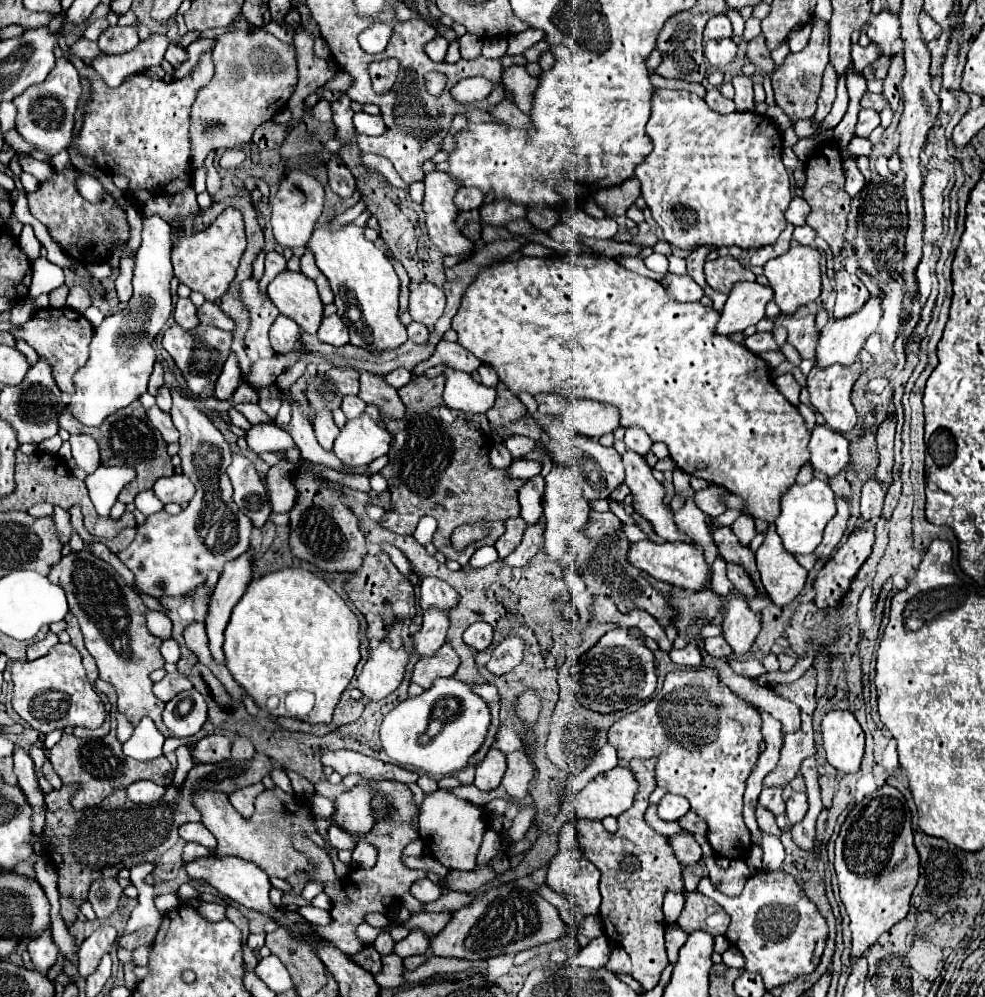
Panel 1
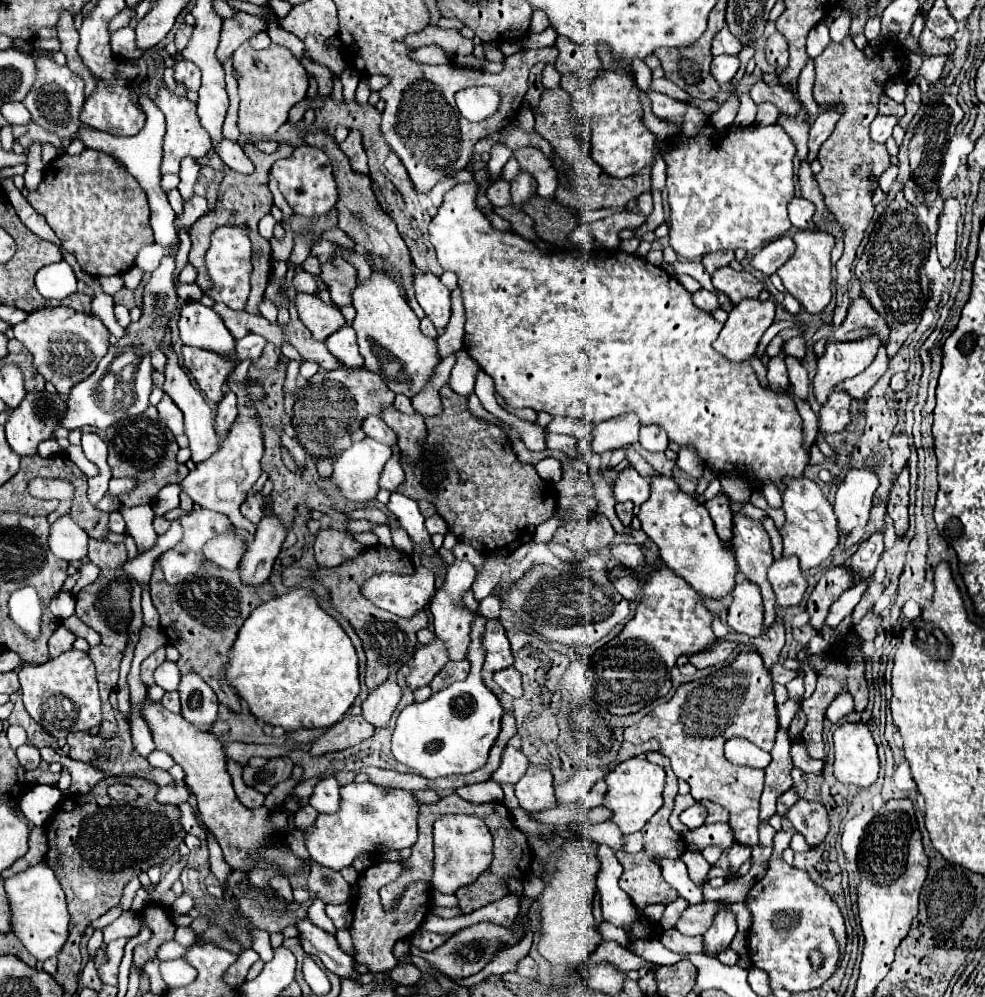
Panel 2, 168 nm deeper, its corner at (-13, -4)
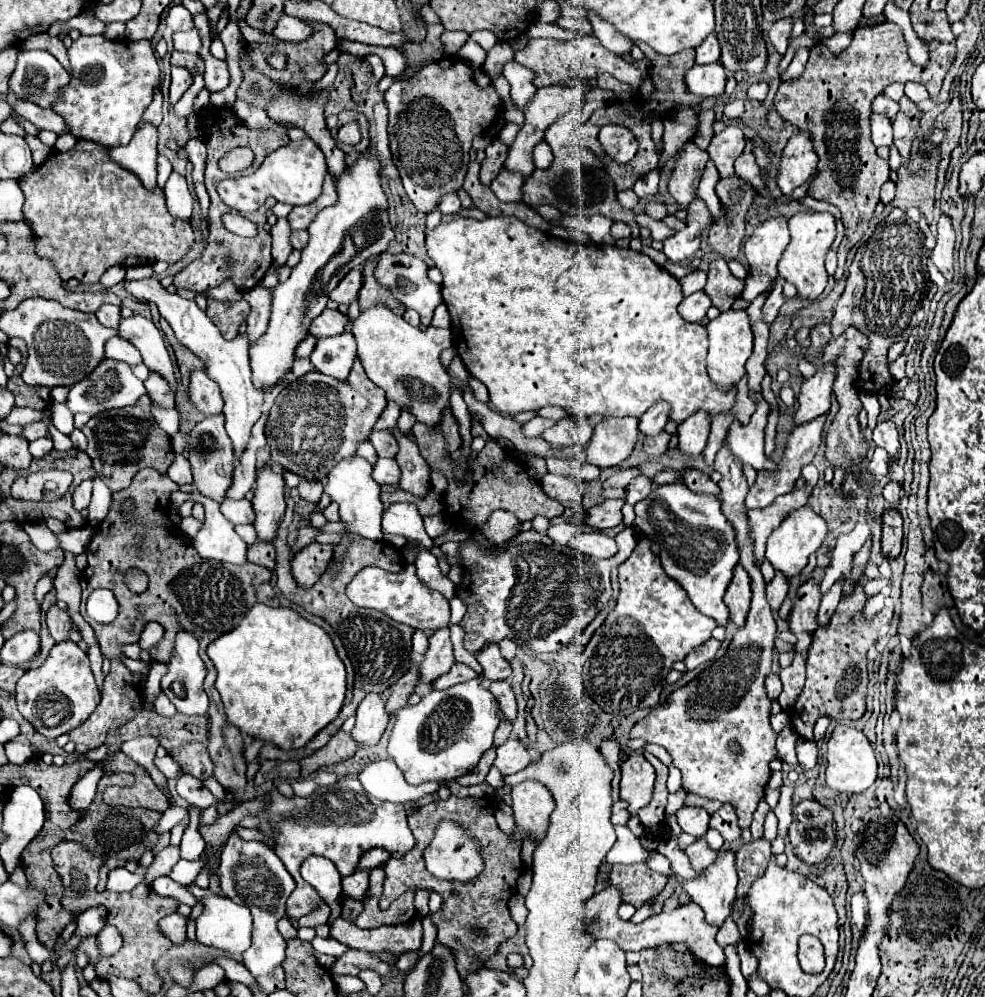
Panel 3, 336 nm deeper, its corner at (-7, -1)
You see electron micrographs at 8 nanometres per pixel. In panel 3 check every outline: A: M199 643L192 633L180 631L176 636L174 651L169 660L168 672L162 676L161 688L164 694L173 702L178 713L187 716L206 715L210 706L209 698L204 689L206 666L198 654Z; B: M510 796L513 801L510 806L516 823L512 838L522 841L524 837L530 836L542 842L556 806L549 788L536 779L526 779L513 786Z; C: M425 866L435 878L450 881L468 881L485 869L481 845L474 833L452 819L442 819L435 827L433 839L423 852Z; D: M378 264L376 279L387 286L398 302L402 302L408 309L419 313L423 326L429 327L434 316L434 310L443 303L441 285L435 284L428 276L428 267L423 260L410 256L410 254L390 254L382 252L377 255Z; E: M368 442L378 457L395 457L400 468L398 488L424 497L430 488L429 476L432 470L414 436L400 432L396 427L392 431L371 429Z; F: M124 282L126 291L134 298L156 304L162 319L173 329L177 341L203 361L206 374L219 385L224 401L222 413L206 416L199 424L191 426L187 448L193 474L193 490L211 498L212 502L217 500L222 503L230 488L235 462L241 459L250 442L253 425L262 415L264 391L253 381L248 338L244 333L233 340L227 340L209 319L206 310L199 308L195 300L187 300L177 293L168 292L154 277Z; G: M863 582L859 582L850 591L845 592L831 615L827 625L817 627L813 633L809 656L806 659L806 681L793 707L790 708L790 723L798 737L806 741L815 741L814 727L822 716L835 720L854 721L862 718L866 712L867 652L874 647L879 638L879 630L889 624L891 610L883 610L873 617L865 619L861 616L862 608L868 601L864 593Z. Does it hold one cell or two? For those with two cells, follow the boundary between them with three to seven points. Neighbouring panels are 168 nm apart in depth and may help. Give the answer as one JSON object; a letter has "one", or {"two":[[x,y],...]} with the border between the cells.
{"A":"one","B":"one","C":"one","D":"one","E":{"two":[[392,431],[391,433],[397,444],[395,456]]},"F":{"two":[[222,413],[224,416],[223,426],[231,443],[235,461]]},"G":"one"}

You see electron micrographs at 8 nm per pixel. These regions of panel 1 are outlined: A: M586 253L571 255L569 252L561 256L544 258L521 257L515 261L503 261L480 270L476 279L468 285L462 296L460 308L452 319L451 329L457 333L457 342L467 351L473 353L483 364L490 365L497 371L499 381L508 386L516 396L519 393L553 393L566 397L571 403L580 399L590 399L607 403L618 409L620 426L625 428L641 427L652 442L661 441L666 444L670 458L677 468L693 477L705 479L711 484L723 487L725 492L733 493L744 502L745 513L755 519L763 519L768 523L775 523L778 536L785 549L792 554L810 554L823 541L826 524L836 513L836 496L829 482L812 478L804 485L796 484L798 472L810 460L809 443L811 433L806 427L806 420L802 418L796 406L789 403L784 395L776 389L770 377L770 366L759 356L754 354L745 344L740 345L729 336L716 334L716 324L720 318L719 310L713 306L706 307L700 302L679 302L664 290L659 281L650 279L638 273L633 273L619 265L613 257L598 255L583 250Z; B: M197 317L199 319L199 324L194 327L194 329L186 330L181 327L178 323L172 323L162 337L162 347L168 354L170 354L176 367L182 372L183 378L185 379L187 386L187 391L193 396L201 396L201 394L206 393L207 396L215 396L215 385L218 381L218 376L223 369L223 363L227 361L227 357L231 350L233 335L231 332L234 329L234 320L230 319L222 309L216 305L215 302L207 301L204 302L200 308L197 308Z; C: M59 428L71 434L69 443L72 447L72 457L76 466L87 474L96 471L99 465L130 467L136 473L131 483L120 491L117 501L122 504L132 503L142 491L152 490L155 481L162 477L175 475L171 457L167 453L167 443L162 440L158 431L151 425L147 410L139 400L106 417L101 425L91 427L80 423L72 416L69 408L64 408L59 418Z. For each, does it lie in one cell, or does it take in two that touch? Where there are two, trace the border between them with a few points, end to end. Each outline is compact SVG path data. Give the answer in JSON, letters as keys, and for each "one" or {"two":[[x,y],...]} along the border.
{"A":{"two":[[795,484],[781,496],[775,522]]},"B":{"two":[[199,323],[204,322],[230,332]]},"C":{"two":[[71,434],[89,434],[97,442],[101,463]]}}

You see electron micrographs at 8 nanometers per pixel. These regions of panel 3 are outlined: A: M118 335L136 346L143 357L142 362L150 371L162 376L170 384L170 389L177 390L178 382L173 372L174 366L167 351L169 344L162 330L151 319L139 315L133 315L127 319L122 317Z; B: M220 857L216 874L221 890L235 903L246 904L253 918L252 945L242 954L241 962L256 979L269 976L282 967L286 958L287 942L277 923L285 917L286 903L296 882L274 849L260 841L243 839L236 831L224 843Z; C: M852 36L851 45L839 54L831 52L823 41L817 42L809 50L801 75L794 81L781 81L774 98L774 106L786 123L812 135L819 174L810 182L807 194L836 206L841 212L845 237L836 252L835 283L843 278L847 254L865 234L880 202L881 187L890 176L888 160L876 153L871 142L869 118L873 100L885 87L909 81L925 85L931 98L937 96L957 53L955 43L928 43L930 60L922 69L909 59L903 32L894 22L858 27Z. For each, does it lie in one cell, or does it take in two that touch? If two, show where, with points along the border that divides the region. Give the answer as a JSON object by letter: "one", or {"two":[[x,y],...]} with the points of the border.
{"A":"one","B":"one","C":"one"}

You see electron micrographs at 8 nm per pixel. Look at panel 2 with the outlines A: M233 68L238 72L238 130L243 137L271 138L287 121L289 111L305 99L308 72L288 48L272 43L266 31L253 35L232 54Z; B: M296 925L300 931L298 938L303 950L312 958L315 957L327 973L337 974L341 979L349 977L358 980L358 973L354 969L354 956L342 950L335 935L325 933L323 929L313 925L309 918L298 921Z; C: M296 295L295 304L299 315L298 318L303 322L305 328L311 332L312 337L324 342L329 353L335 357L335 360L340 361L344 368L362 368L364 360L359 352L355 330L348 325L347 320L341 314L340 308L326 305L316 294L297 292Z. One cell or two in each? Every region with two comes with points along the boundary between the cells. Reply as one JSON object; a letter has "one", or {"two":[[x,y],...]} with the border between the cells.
{"A":{"two":[[248,41],[255,49],[266,48],[272,43]]},"B":"one","C":{"two":[[347,324],[345,323],[323,341]]}}

